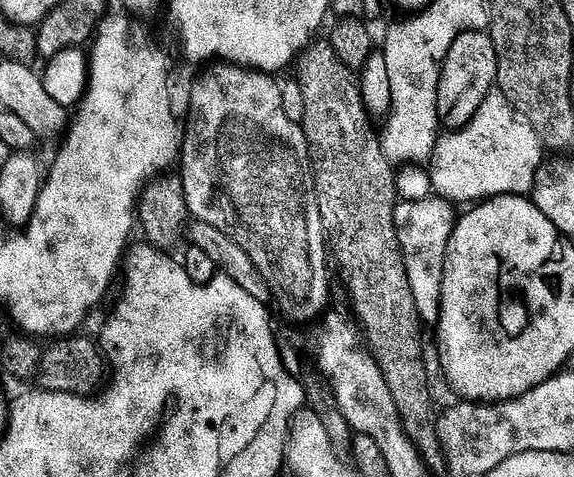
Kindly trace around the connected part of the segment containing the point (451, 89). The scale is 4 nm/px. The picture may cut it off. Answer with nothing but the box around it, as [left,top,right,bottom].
[437,30,497,128]

